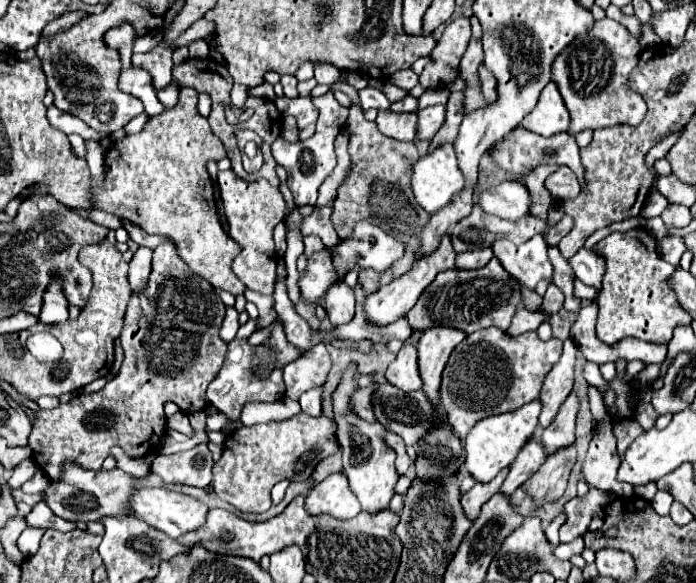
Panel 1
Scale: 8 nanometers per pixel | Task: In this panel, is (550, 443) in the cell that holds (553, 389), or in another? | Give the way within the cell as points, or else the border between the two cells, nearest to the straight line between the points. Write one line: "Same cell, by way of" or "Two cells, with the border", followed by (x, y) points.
Two cells, with the border (540, 429), (547, 428), (554, 421), (554, 418), (556, 417), (556, 414), (558, 413), (560, 406), (566, 401), (566, 398), (573, 391)

